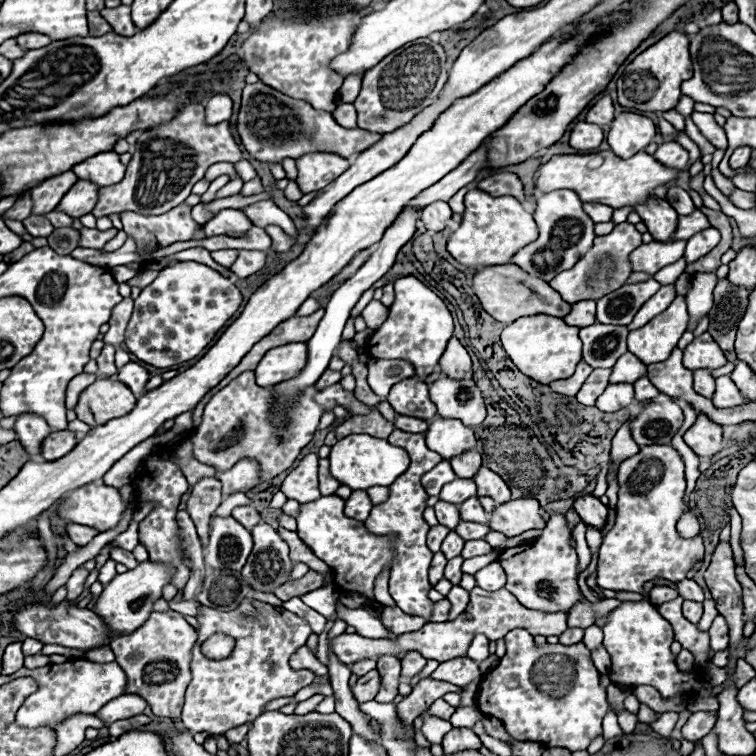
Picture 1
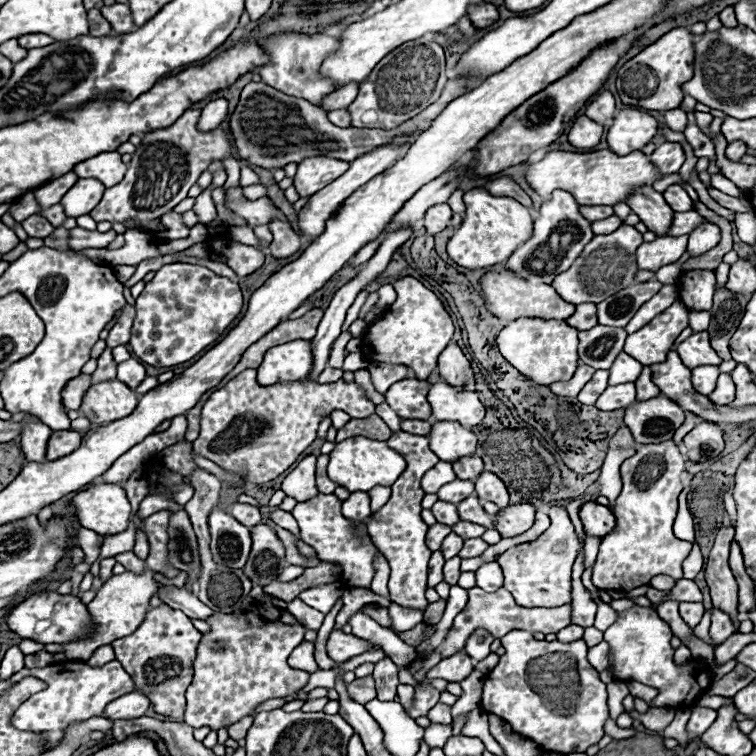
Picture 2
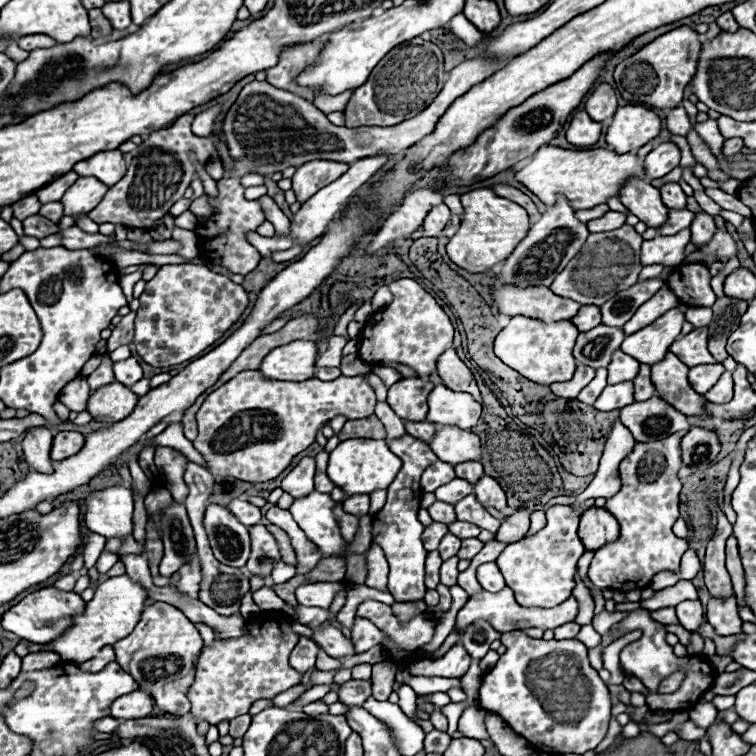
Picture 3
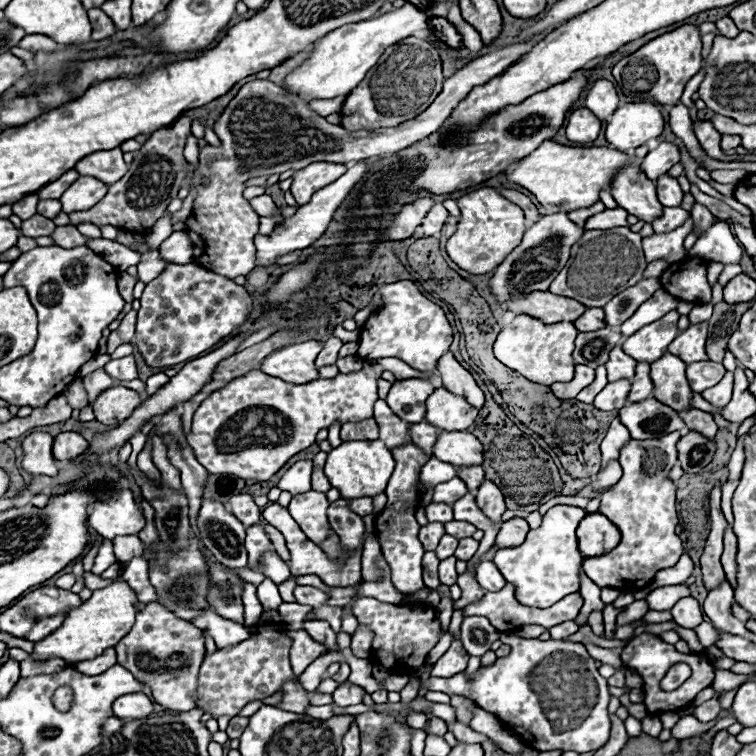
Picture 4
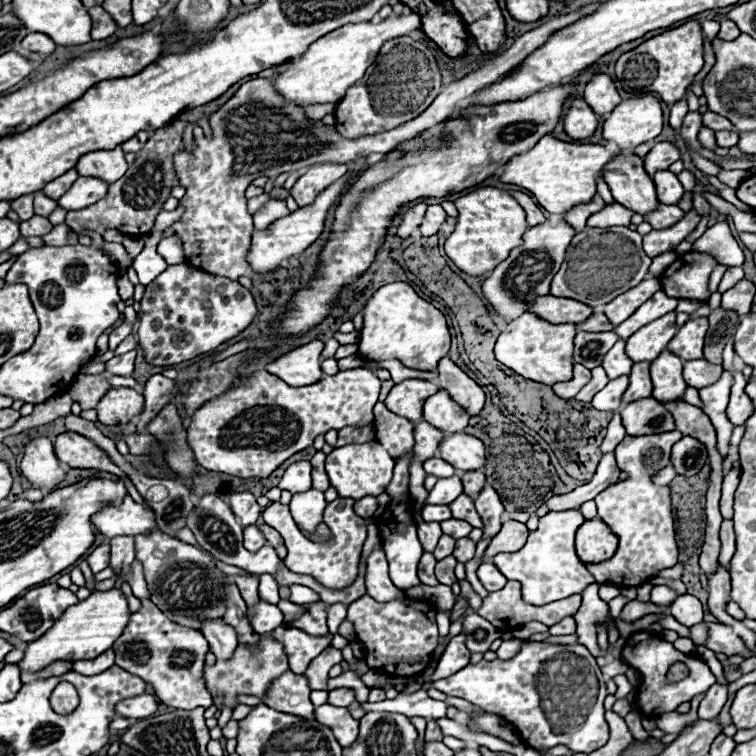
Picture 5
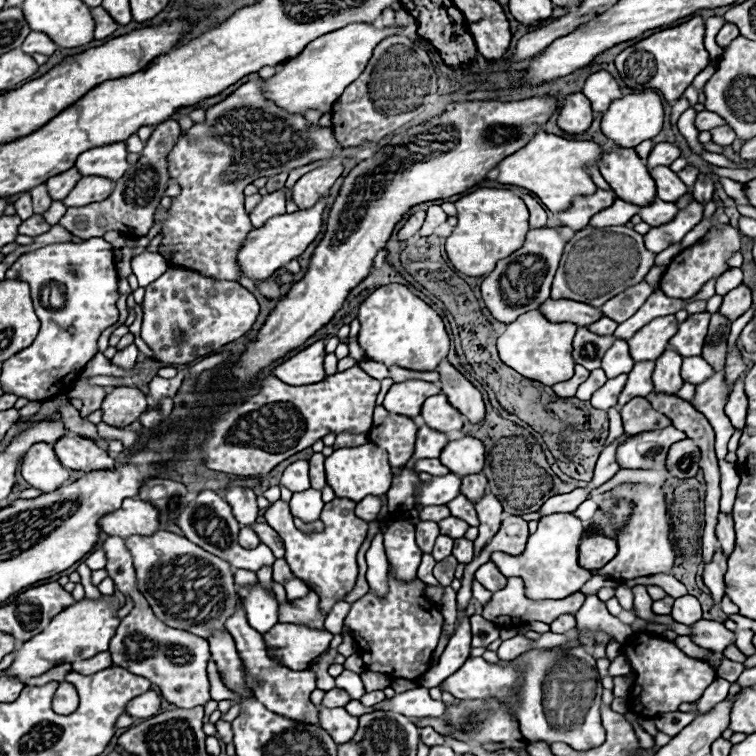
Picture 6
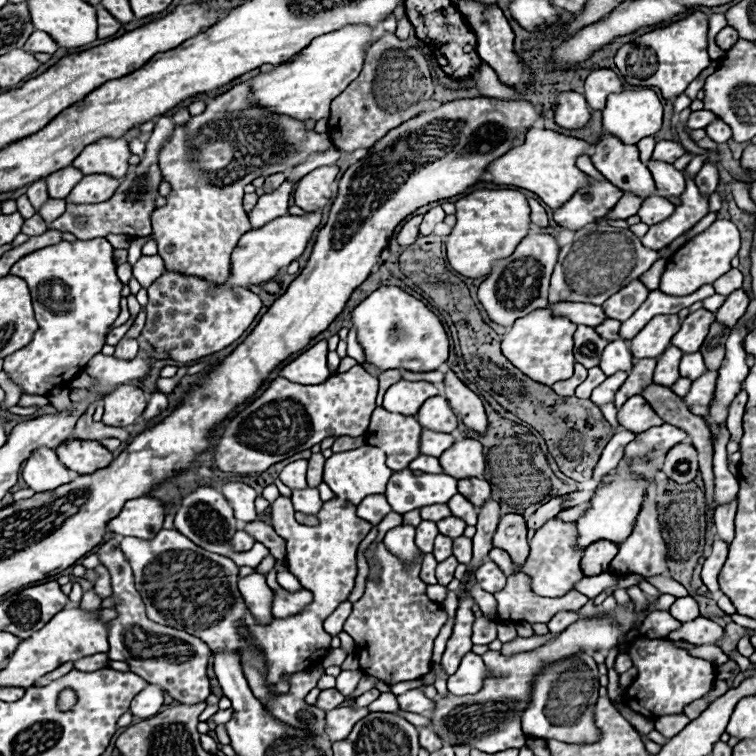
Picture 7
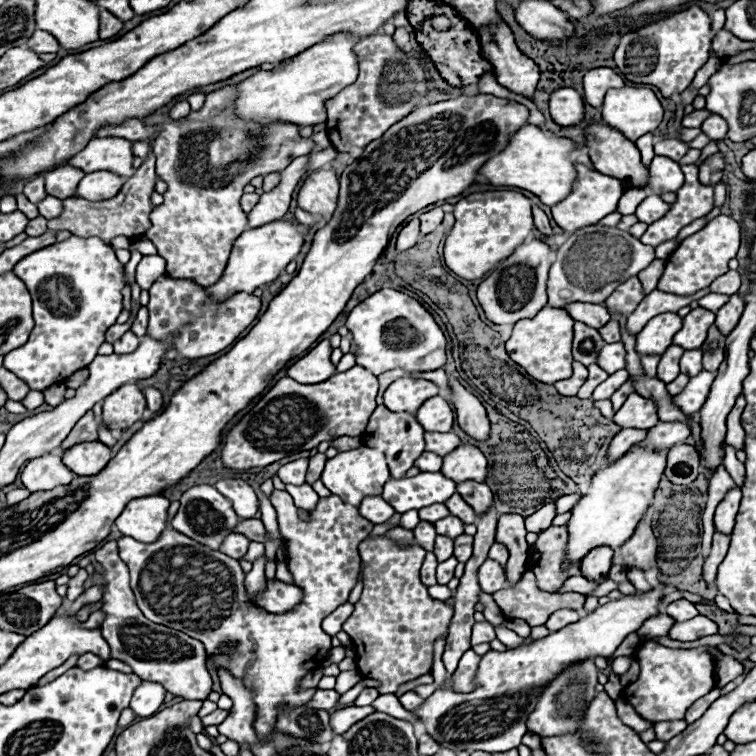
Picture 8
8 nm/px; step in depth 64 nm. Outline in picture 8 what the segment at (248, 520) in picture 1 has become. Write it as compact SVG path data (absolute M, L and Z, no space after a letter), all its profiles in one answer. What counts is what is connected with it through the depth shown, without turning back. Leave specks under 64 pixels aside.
M220 480L216 482L216 488L234 504L234 510L240 520L248 520L256 516L258 512L256 492L244 480Z

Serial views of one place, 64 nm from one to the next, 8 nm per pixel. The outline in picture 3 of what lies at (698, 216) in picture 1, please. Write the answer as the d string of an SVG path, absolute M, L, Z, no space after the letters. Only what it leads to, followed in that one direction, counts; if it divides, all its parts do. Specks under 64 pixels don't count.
M670 210L666 224L662 228L658 228L658 232L660 234L678 234L680 230L690 228L692 220L694 220L694 212L690 212L690 210Z

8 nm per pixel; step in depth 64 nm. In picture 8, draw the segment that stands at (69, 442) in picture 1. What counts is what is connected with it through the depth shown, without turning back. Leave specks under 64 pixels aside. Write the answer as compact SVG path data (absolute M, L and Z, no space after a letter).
M102 442L74 444L62 454L62 462L78 476L98 474L110 462L110 458L112 458L110 448L104 446Z

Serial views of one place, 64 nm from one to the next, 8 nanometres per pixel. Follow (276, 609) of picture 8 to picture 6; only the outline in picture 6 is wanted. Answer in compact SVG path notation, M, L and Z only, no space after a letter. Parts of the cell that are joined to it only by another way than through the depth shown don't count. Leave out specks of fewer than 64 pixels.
M310 592L310 596L302 600L288 602L280 606L280 622L288 624L304 624L312 630L324 630L324 614L320 610L320 598L316 592Z

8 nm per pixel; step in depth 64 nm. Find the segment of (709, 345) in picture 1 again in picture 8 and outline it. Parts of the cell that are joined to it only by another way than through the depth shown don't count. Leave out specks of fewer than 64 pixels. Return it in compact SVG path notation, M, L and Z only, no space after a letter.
M706 308L692 310L684 318L682 330L674 334L674 344L682 346L684 350L694 350L694 348L702 346L702 342L706 340L708 328L714 324L714 318L716 318L716 314Z

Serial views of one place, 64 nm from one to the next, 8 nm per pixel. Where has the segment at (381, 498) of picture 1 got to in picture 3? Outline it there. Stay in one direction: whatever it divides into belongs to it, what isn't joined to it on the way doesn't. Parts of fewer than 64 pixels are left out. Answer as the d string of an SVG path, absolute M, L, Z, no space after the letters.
M378 489L370 494L370 514L376 514L384 506L386 497L386 489Z

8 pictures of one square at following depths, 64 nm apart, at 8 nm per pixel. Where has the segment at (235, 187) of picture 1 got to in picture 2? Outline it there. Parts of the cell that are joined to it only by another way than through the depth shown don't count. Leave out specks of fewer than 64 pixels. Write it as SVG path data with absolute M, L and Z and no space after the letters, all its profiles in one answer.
M228 156L223 161L227 173L227 181L223 185L223 190L237 187L240 185L240 161L232 156Z

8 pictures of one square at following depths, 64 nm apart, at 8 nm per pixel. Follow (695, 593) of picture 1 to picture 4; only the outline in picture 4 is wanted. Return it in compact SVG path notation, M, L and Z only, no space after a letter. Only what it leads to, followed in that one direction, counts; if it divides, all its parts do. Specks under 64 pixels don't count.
M676 584L676 586L662 586L652 590L646 596L646 602L650 606L650 610L670 610L680 598L688 598L690 588L686 584Z

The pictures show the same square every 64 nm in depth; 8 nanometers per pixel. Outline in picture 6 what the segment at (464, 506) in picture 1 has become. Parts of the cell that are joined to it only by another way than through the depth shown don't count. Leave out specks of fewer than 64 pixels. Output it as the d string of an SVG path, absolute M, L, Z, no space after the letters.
M456 496L450 504L448 504L448 508L450 508L450 512L452 512L452 516L454 518L460 518L460 520L464 520L464 522L468 522L470 526L478 526L480 522L478 522L478 516L476 516L476 510L474 510L474 504L466 498L466 496Z

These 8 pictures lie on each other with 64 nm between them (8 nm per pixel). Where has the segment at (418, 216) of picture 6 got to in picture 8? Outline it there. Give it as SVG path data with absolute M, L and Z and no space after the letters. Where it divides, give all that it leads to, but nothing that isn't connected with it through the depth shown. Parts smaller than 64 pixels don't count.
M414 218L414 220L410 220L410 222L400 230L398 240L396 240L396 248L398 248L400 252L404 252L404 250L412 248L412 246L418 242L418 238L420 238L420 220Z

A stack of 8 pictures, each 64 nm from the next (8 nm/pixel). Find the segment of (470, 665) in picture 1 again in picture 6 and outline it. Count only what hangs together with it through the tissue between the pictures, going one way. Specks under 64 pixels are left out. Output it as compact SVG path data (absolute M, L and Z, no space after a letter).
M462 616L460 626L456 628L456 632L452 634L444 654L440 656L438 664L432 666L424 676L422 676L422 686L426 688L434 688L438 686L442 680L446 680L446 676L452 676L458 668L462 668L462 664L466 662L466 658L470 656L470 622L466 616Z

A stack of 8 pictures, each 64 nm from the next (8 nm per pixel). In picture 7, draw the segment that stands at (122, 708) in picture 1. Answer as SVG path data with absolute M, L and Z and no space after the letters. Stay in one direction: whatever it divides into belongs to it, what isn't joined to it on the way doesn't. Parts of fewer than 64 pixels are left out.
M150 684L148 688L144 688L138 696L134 696L132 704L130 704L130 712L140 718L140 720L146 720L150 716L156 716L162 708L162 702L164 702L164 692Z

